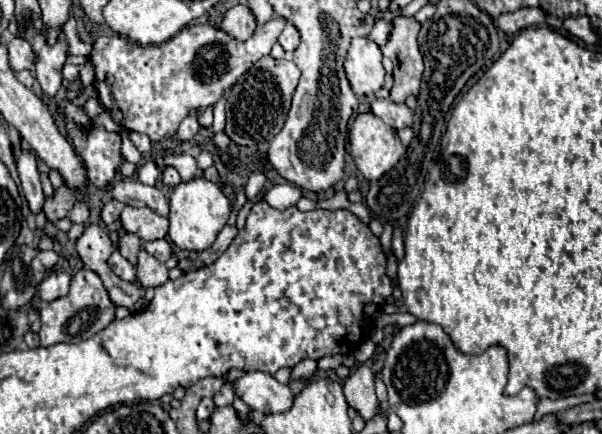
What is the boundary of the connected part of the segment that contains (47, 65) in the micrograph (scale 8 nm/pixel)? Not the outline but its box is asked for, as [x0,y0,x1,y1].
[32,27,68,97]

